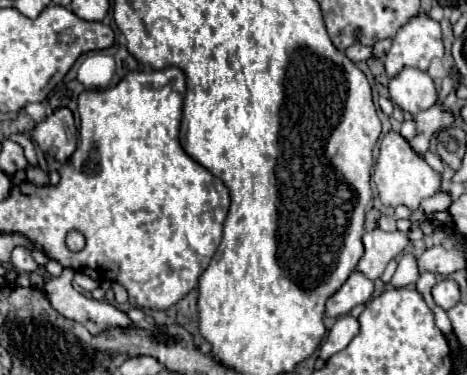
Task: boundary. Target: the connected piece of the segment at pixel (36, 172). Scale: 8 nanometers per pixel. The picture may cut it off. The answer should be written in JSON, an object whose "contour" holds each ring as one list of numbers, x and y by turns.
{"contour":[[28,165,28,167,26,167,26,177,28,177,34,185,46,185,46,183,48,183,48,173,42,171,38,165]]}

